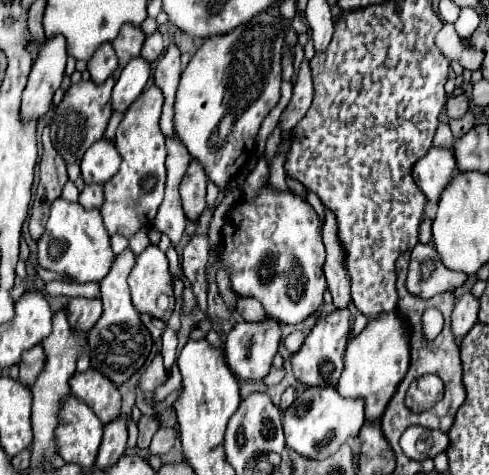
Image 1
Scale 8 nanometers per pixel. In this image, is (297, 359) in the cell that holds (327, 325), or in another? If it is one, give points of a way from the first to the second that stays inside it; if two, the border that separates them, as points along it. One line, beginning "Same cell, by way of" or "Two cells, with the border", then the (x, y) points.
Same cell, by way of (322, 356)

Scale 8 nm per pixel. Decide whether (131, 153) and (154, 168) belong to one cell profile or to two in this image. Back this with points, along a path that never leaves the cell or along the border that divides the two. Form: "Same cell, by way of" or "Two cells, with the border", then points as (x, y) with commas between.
Same cell, by way of (145, 170)

